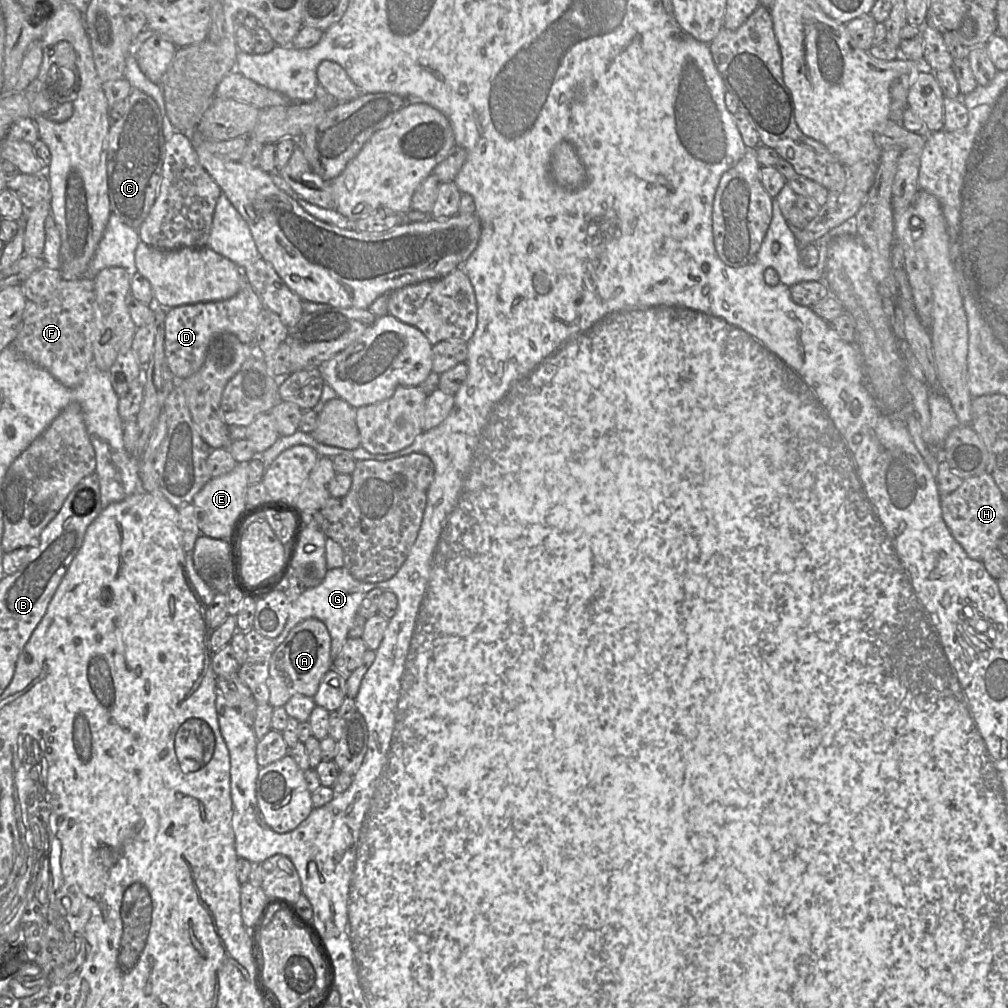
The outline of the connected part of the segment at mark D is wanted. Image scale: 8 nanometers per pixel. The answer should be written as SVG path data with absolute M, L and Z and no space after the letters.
M244 278L243 287L233 297L212 302L198 302L167 309L165 319L165 354L170 370L177 379L196 373L204 364L210 343L223 333L234 334L242 343L255 344L259 316L264 306Z

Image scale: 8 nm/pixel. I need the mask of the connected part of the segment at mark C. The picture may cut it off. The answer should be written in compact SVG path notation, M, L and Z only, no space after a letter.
M132 89L127 100L127 112L111 123L108 132L108 195L111 213L127 226L138 230L158 195L166 140L163 118L156 101L139 89Z

